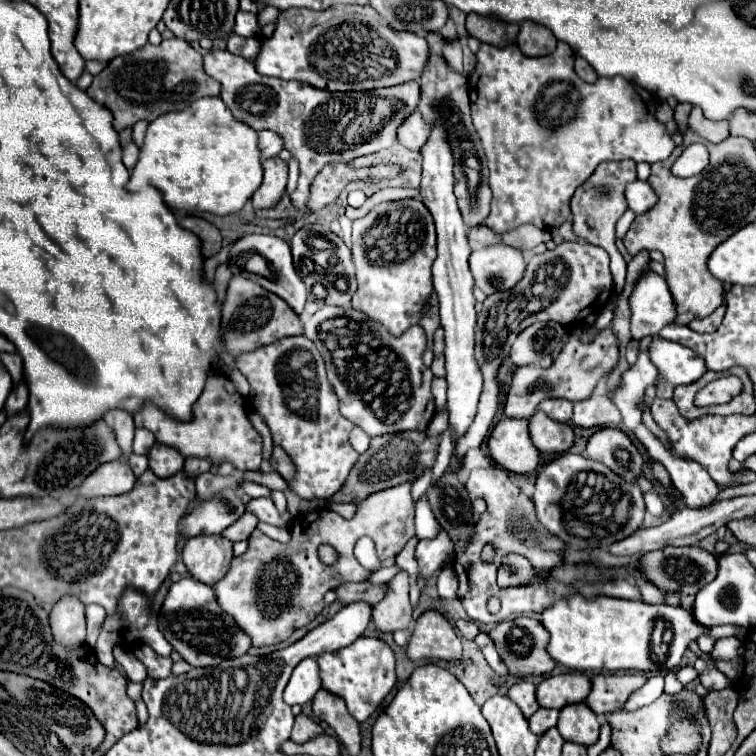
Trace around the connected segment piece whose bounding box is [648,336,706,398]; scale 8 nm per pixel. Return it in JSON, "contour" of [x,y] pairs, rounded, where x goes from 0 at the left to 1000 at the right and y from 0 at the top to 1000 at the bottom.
{"contour":[[[865,444],[857,463],[860,476],[873,495],[868,511],[870,526],[889,526],[894,511],[915,508],[934,492],[931,476],[926,476],[913,460],[894,452]]]}

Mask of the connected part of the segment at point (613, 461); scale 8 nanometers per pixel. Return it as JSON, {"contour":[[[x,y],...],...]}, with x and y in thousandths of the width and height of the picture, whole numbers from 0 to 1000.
{"contour":[[[794,566],[778,582],[778,603],[802,614],[828,635],[849,627],[849,601],[820,566]]]}

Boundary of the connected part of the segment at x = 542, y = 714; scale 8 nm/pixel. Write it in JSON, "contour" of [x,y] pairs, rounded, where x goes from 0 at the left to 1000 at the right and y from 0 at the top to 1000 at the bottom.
{"contour":[[[714,937],[706,947],[698,950],[698,955],[701,955],[701,966],[709,974],[717,974],[722,966],[728,966],[730,960],[735,960],[735,955],[738,955],[738,939]]]}

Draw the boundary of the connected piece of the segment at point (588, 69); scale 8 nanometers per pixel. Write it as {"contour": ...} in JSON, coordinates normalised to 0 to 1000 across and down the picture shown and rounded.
{"contour":[[[762,77],[762,87],[759,87],[762,98],[772,106],[772,108],[788,108],[791,106],[791,98],[786,95],[786,90],[772,79],[772,77]]]}

